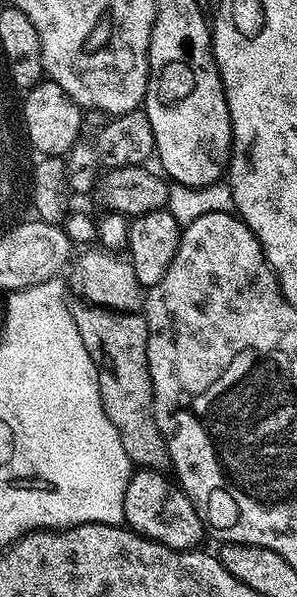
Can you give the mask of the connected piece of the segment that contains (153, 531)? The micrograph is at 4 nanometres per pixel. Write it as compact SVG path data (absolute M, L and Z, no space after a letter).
M138 468L127 483L127 495L123 495L124 524L133 532L158 541L168 549L193 551L198 548L201 536L206 536L205 525L199 519L191 499L183 492L180 485L165 478L164 472L155 469Z

